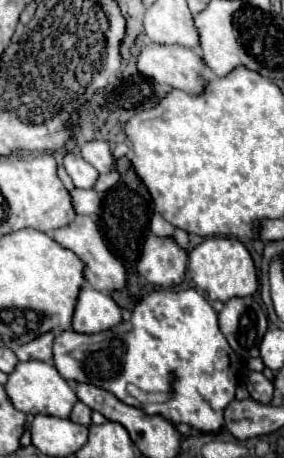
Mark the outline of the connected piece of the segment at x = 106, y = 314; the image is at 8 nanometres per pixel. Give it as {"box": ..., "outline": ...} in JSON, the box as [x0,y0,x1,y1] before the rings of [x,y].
{"box":[72,284,122,334],"outline":[[[84,284],[76,300],[72,328],[76,332],[94,334],[94,332],[108,330],[118,322],[122,322],[120,306],[106,292],[94,290],[92,286]]]}

